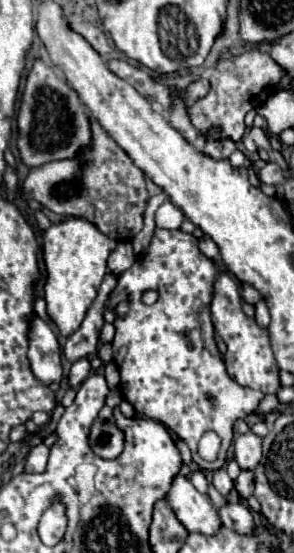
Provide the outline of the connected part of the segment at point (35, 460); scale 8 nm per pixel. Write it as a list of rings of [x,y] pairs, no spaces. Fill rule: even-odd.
[[[38,444],[30,450],[28,460],[26,460],[26,472],[44,472],[46,462],[48,462],[50,448],[46,444]]]

